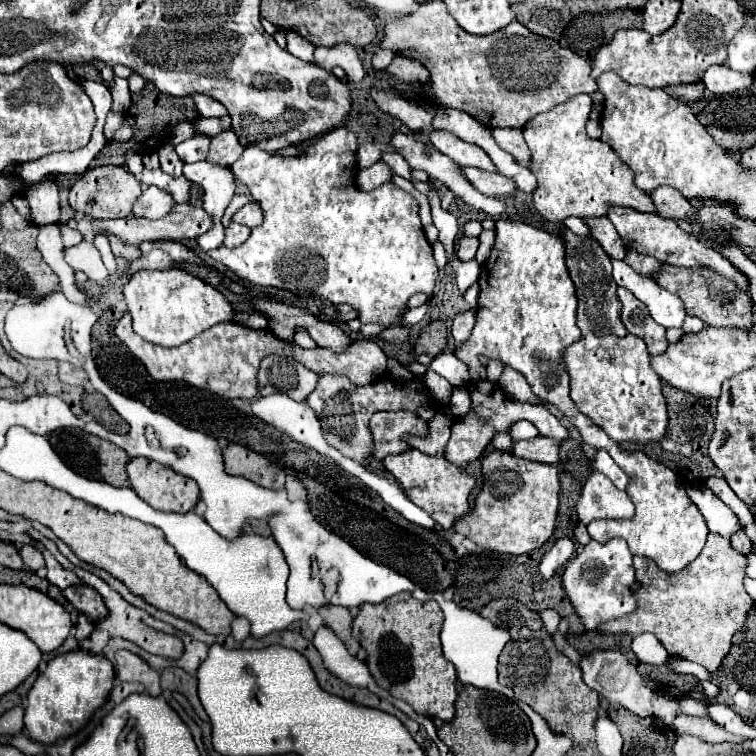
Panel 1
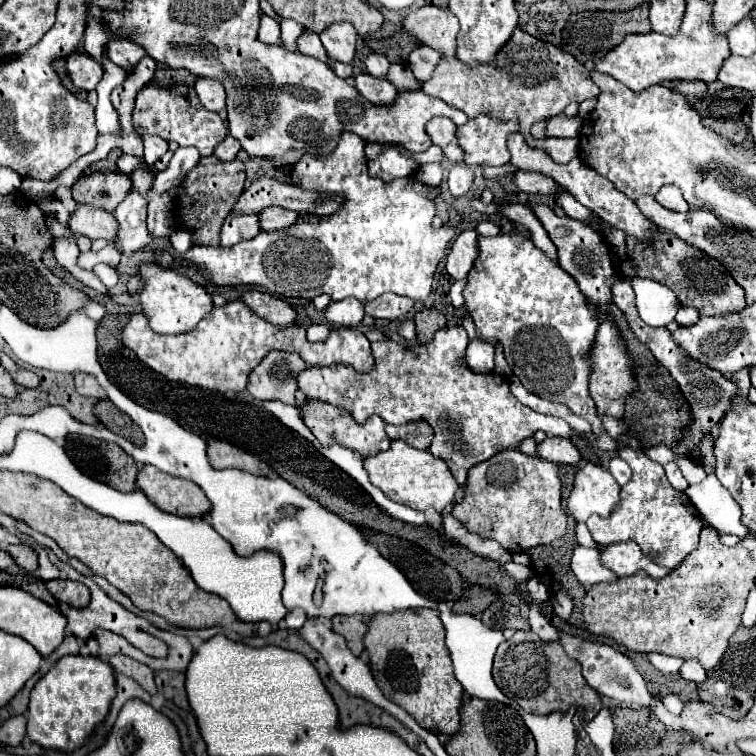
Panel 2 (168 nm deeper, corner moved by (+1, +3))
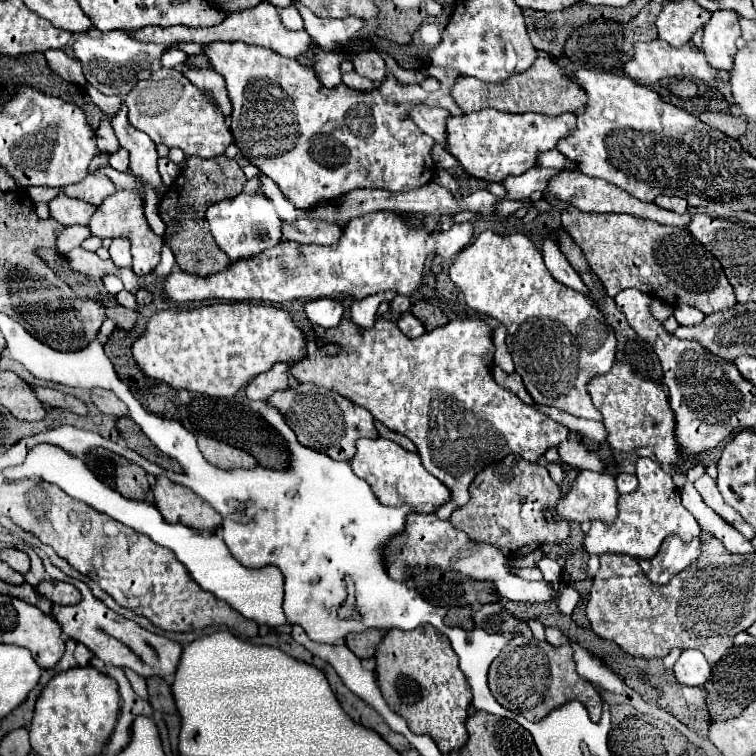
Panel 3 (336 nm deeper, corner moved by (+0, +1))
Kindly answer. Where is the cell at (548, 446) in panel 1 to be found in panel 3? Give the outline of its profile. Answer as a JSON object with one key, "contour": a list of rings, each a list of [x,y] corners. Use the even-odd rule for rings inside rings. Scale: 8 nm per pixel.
{"contour":[[[568,439],[564,443],[558,445],[558,455],[560,461],[576,467],[576,469],[588,469],[588,471],[602,471],[602,461],[596,457],[594,451],[586,449],[584,445],[580,445],[574,439]]]}

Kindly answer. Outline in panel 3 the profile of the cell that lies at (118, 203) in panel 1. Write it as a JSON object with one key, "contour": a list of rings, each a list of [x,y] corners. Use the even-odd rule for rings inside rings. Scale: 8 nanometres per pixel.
{"contour":[[[86,175],[86,179],[82,179],[80,183],[74,183],[64,189],[68,197],[80,199],[92,205],[102,203],[102,199],[106,199],[106,195],[114,195],[114,191],[116,191],[114,183],[104,175]]]}

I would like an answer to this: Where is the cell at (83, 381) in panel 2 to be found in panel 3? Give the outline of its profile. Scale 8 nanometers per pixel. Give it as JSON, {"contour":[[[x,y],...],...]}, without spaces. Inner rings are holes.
{"contour":[[[94,389],[90,391],[92,395],[92,403],[106,415],[110,417],[120,417],[120,415],[126,415],[126,405],[112,393],[112,391],[106,391],[106,389]]]}

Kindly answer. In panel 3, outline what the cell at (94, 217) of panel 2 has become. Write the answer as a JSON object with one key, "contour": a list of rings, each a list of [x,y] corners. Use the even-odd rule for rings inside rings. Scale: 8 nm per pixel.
{"contour":[[[58,195],[50,201],[50,215],[62,225],[88,225],[90,215],[94,215],[94,205]]]}

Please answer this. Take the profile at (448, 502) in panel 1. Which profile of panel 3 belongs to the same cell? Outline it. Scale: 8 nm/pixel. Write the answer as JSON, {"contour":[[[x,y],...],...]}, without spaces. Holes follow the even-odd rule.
{"contour":[[[358,439],[356,449],[358,451],[352,459],[352,469],[358,477],[366,479],[372,485],[374,495],[378,495],[384,505],[420,507],[430,503],[434,507],[440,507],[450,501],[450,489],[424,469],[418,453],[410,453],[390,439]]]}

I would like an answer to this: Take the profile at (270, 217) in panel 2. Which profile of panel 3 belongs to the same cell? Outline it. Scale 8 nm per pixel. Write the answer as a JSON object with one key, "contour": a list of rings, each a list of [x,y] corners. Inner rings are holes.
{"contour":[[[298,217],[294,221],[282,221],[284,239],[298,243],[336,243],[342,233],[342,227],[336,223],[322,223]]]}

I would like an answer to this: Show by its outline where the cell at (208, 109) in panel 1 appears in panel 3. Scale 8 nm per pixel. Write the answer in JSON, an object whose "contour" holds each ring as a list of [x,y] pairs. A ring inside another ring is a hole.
{"contour":[[[184,67],[184,75],[202,93],[210,95],[214,99],[214,103],[222,109],[224,115],[230,115],[230,99],[228,99],[222,75],[218,75],[214,69],[188,69],[188,67]]]}

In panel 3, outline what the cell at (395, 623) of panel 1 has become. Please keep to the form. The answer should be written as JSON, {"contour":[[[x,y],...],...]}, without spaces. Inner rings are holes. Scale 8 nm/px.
{"contour":[[[418,627],[414,631],[402,631],[402,629],[390,629],[384,633],[382,643],[378,643],[376,651],[376,681],[382,691],[382,697],[386,699],[388,707],[402,715],[408,721],[408,727],[418,735],[430,735],[438,749],[446,755],[452,749],[458,749],[466,743],[468,733],[464,727],[464,721],[468,717],[468,705],[472,701],[472,693],[466,685],[466,679],[458,667],[458,657],[454,655],[454,649],[450,647],[450,641],[446,635],[438,633],[436,627]]]}

